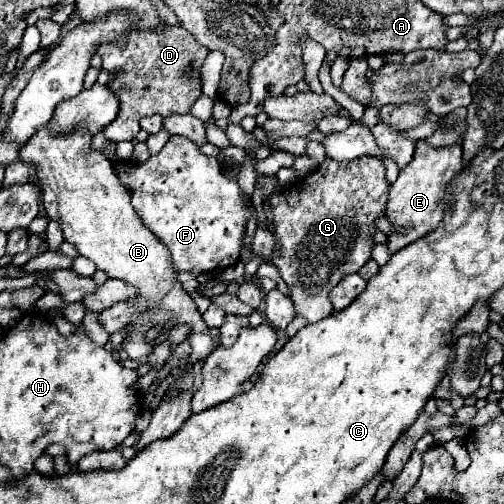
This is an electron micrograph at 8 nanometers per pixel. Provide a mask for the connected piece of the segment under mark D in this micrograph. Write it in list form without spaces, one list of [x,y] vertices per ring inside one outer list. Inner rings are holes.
[[[166,26],[160,32],[130,32],[124,44],[104,44],[98,48],[98,54],[102,58],[102,68],[116,72],[116,80],[108,86],[120,92],[120,114],[104,128],[110,142],[136,138],[142,116],[188,114],[190,106],[202,94],[202,64],[208,52],[182,26]]]

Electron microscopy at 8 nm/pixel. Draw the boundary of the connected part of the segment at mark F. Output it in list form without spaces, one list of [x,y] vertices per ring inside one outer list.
[[[170,136],[166,146],[156,156],[150,156],[144,164],[134,166],[130,162],[114,162],[114,170],[120,182],[130,188],[132,206],[136,208],[140,220],[144,220],[144,226],[148,226],[152,234],[170,250],[176,270],[210,272],[238,262],[244,228],[248,218],[254,214],[254,206],[252,202],[244,202],[238,178],[228,178],[218,158],[204,156],[198,144],[184,140],[184,136]]]

